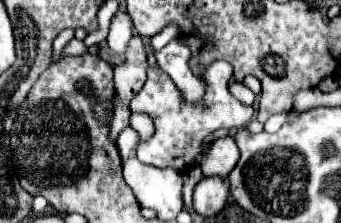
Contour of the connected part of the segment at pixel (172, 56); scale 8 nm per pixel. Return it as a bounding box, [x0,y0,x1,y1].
[155,39,205,102]

